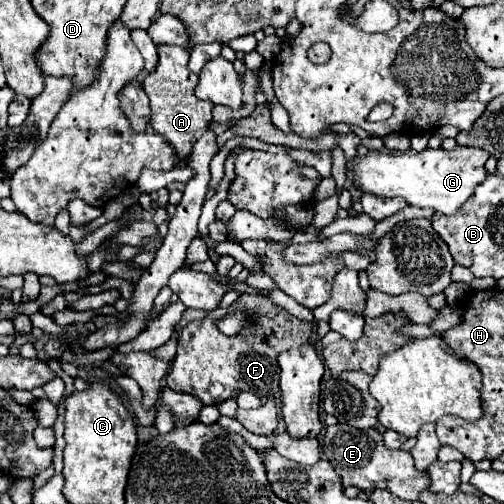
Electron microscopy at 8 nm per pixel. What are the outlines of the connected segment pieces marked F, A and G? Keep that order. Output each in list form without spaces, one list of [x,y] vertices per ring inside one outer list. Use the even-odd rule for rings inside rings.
[[[243,294],[231,306],[231,310],[235,308],[257,310],[261,314],[259,324],[245,328],[239,336],[221,334],[213,320],[201,320],[201,322],[187,324],[177,344],[177,356],[173,360],[171,372],[167,374],[167,386],[171,390],[191,394],[199,398],[201,404],[207,404],[207,406],[219,404],[231,398],[233,392],[253,392],[263,400],[279,394],[277,356],[285,350],[303,346],[311,336],[313,324],[287,314],[283,308],[271,304],[271,300],[265,296]]]
[[[157,46],[159,64],[155,72],[147,74],[143,80],[143,90],[151,100],[151,128],[161,134],[177,152],[179,158],[187,158],[193,144],[207,132],[211,122],[213,104],[199,100],[193,92],[199,82],[199,76],[189,72],[189,52],[177,46]]]
[[[457,146],[455,150],[423,150],[423,152],[369,152],[363,160],[353,158],[347,162],[347,168],[353,168],[355,172],[355,184],[363,192],[393,198],[399,196],[411,206],[419,208],[431,208],[437,214],[453,214],[457,212],[471,196],[477,184],[481,184],[487,178],[485,162],[489,160],[489,152],[481,148],[467,148]]]

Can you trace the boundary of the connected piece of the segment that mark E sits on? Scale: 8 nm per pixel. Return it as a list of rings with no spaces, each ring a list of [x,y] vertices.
[[[347,424],[327,426],[325,438],[323,438],[323,452],[335,472],[339,474],[343,486],[355,486],[359,490],[375,490],[385,488],[391,494],[403,498],[403,500],[417,500],[419,494],[429,488],[429,476],[427,472],[419,472],[413,466],[413,458],[409,452],[403,450],[387,450],[383,444],[383,436],[371,428],[371,430],[357,430],[349,428]]]

